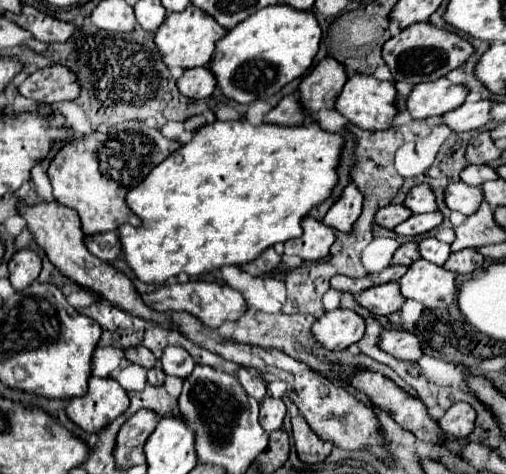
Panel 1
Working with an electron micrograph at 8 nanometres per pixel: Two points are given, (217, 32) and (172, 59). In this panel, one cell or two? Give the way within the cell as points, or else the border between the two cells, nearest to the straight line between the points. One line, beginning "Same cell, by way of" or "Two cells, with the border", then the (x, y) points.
Same cell, by way of (177, 44)

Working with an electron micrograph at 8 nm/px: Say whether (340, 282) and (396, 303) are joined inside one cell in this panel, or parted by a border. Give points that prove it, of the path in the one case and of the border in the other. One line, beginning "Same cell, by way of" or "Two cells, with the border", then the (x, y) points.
Two cells, with the border (355, 296), (358, 296), (360, 293), (362, 293), (362, 291), (365, 291), (366, 289), (370, 289), (370, 287), (375, 286), (377, 282)

